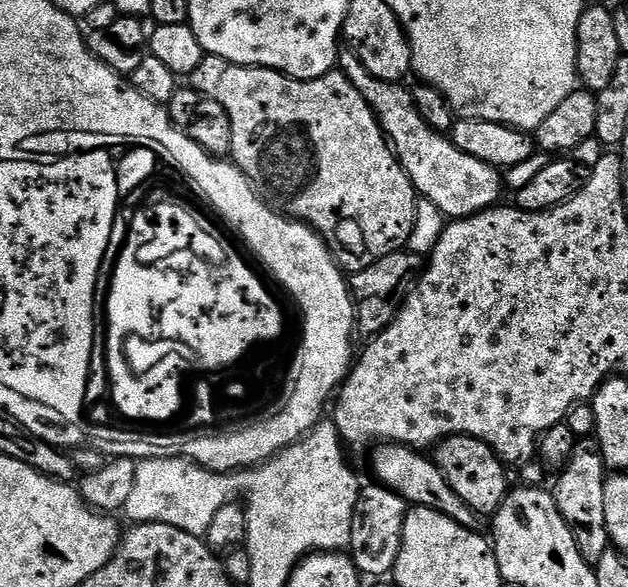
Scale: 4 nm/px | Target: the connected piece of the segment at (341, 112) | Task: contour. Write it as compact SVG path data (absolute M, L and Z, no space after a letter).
M205 54L204 59L198 65L198 69L194 69L190 83L206 97L218 101L218 105L222 105L222 109L226 109L226 113L230 117L230 129L234 133L231 162L235 163L236 168L248 178L249 183L255 187L256 194L273 211L278 211L281 215L288 216L289 219L308 224L323 239L324 244L331 251L333 259L340 264L345 272L361 271L378 261L382 261L382 257L407 248L408 238L414 229L414 221L418 217L418 211L416 211L417 189L410 181L408 174L402 169L402 165L397 161L395 150L390 146L384 130L380 128L376 114L372 112L370 105L366 105L362 93L358 93L358 89L354 89L354 85L344 76L343 71L333 69L317 79L292 79L280 71L272 71L269 67L243 67L237 63L226 61L217 55Z

